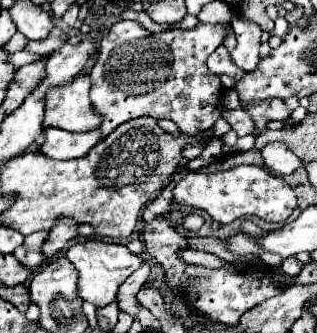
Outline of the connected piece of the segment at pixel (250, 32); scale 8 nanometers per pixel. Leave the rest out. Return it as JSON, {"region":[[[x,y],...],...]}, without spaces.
{"region":[[[234,16],[230,22],[236,35],[237,45],[229,53],[231,61],[243,71],[253,71],[259,63],[259,43],[261,29],[259,25],[244,17]]]}

